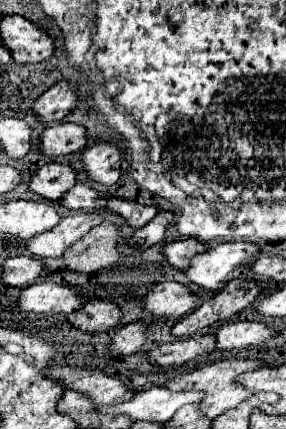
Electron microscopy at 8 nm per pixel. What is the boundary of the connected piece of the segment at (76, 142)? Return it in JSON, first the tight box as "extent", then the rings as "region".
{"extent":[38,123,86,157],"region":[[[56,123],[42,131],[38,151],[48,157],[58,157],[82,151],[84,147],[86,147],[86,131],[82,125]]]}

